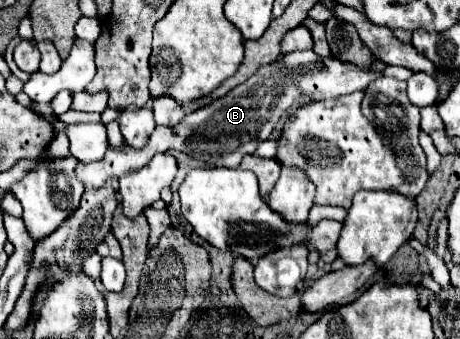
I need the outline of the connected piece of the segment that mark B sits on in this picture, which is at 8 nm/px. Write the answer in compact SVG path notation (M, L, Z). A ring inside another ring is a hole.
M297 51L281 55L275 63L261 67L245 83L231 89L229 95L223 95L221 99L215 99L213 103L185 115L181 123L177 123L177 127L155 127L155 131L149 137L149 143L143 149L123 147L119 125L117 121L111 121L107 125L109 149L105 159L95 163L79 163L77 175L87 189L101 187L107 181L107 177L117 179L129 171L137 171L145 167L155 153L165 151L181 151L191 157L199 157L211 167L239 167L243 155L247 155L247 151L253 153L257 145L271 135L275 123L295 105L295 101L299 101L299 97L311 97L313 101L321 101L361 91L373 79L379 79L385 67L387 63L375 59L369 69L359 69L353 67L353 63L319 57L315 55L315 51Z

